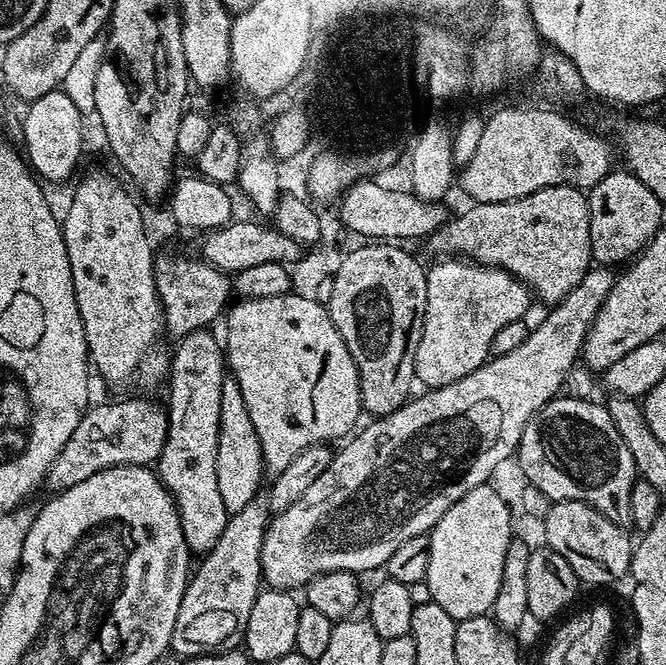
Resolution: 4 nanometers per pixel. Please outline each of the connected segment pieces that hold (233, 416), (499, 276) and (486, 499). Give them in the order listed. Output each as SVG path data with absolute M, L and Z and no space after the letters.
M225 379L218 430L218 491L222 493L222 502L226 502L228 513L242 510L246 502L253 500L261 491L260 479L265 479L265 476L260 439L254 430L254 422L250 422L246 402L242 402L242 390L238 390L235 380Z
M444 258L439 261L433 268L427 269L428 281L426 282L426 314L424 315L424 325L422 326L422 334L418 342L418 350L416 351L416 380L424 383L425 389L441 388L442 386L450 386L450 382L458 382L458 378L466 378L466 374L474 374L474 370L478 370L484 363L490 359L492 351L492 343L494 342L494 334L498 334L498 330L502 330L502 326L506 326L515 320L524 320L528 312L528 296L530 300L529 289L520 280L516 279L503 268L490 268L486 264L474 264L463 258Z
M491 483L470 490L437 522L428 536L430 562L423 583L428 584L431 603L442 606L457 622L491 613L506 550L514 539L512 512L504 496Z

